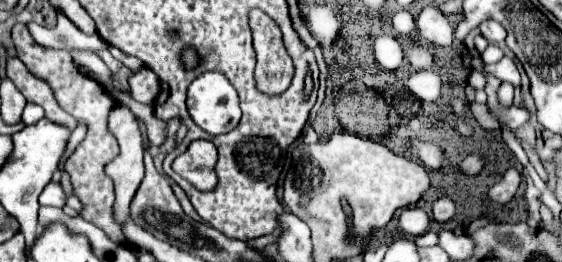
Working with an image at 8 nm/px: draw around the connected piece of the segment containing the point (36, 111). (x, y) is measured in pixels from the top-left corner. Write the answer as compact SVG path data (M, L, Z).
M26 104L26 108L24 108L24 114L22 114L22 122L28 126L28 124L36 124L38 120L42 120L44 118L44 110L42 110L42 106L38 106L38 104Z

